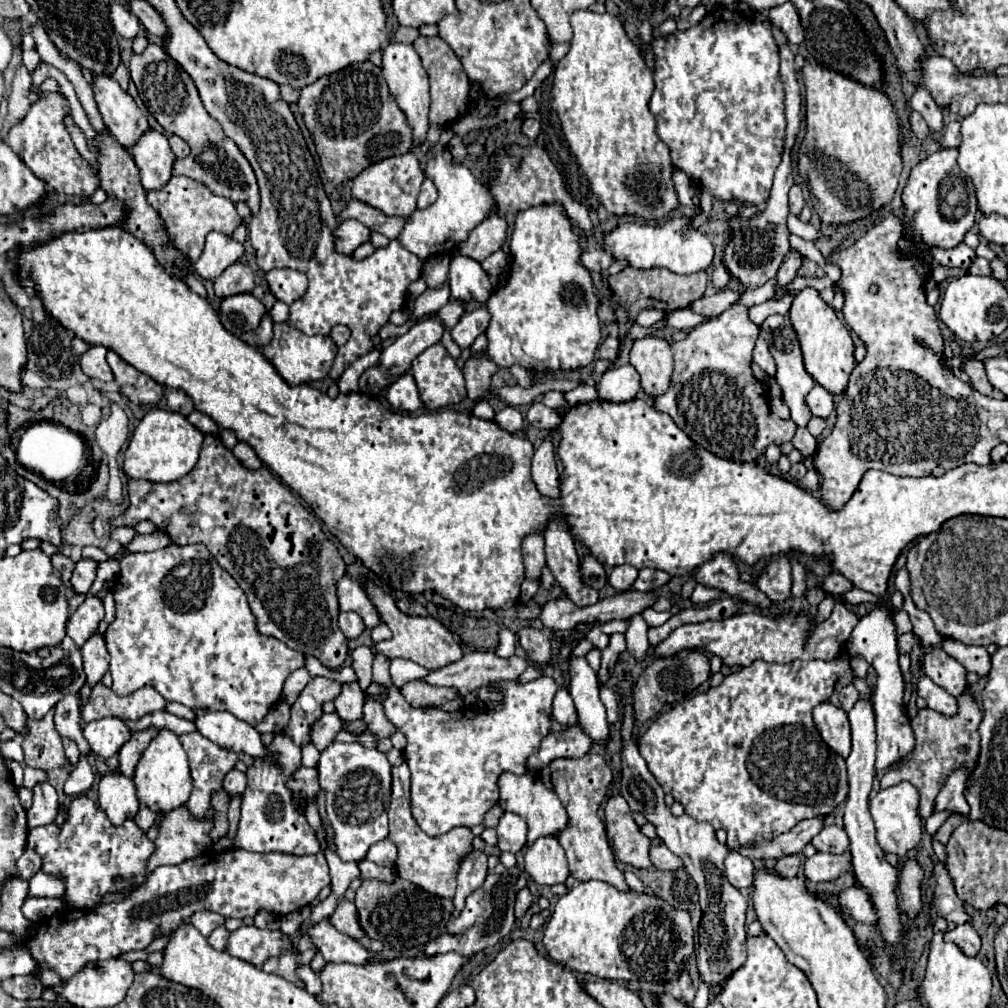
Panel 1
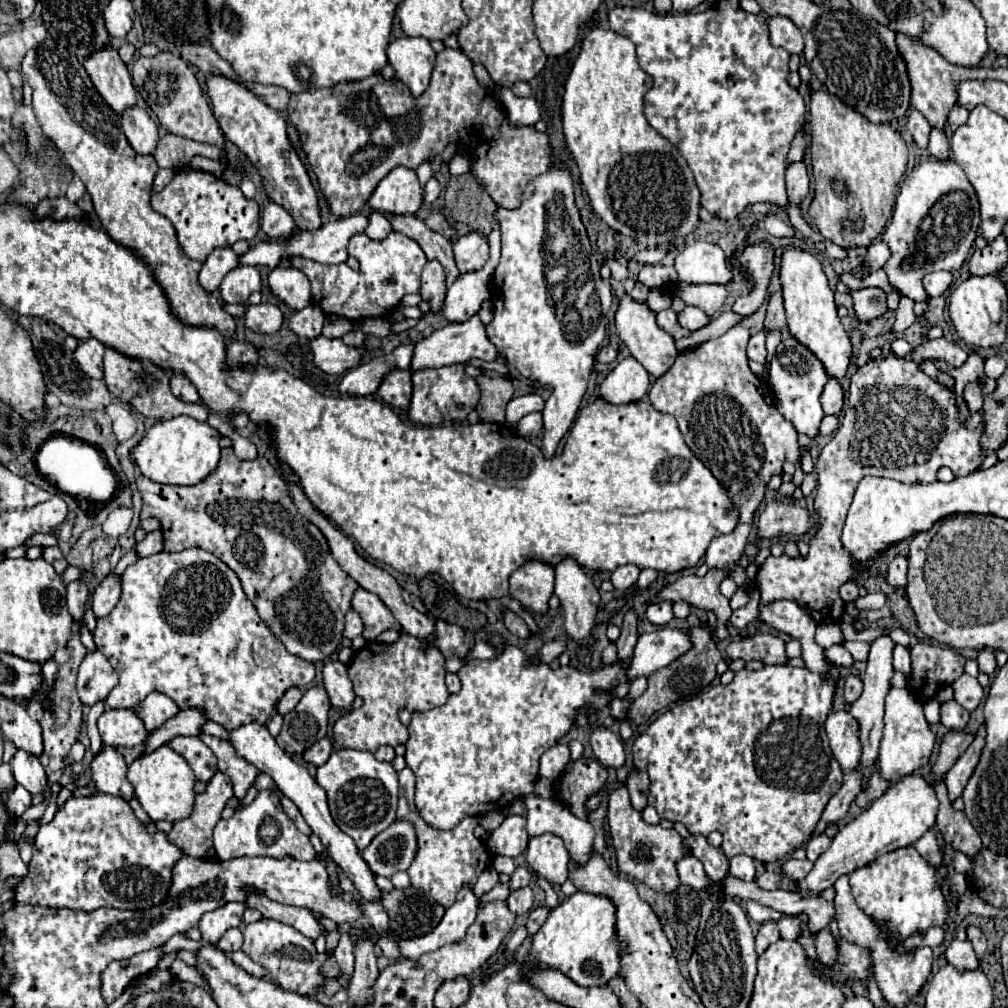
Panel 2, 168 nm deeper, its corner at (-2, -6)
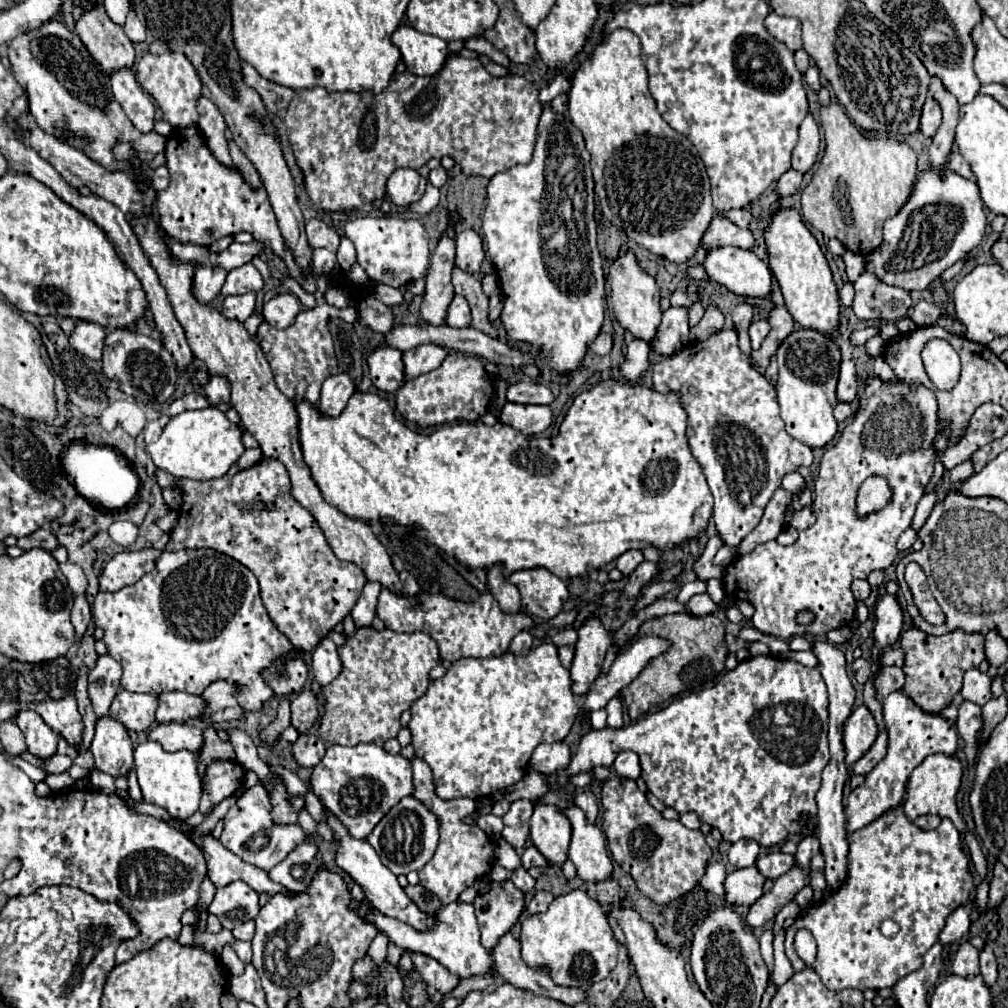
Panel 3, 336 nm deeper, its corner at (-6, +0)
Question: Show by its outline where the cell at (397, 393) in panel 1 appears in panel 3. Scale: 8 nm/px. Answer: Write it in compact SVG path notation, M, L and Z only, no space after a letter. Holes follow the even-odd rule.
M376 348L370 352L368 366L374 386L382 392L398 392L406 382L402 352L394 348Z

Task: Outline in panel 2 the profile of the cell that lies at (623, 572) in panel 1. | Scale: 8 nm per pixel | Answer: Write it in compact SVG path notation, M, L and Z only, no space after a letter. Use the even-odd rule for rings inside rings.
M624 564L624 566L620 566L620 568L616 568L614 572L612 572L612 584L614 584L614 588L618 590L618 592L624 592L624 590L628 590L630 586L634 586L636 584L636 580L638 580L638 574L640 574L640 568L638 566L634 566L634 564Z

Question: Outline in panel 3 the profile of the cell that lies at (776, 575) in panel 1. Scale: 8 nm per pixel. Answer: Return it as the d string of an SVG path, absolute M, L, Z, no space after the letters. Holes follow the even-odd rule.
M878 376L866 378L864 394L860 396L858 412L854 414L852 422L846 424L838 442L828 446L822 462L820 474L814 482L812 492L812 506L816 514L816 524L804 532L798 532L798 540L790 546L780 546L778 542L758 544L754 552L746 556L738 556L728 568L724 576L724 592L732 600L748 600L756 612L752 616L752 624L756 630L778 636L778 638L792 638L796 634L812 634L820 636L828 630L848 626L854 620L856 600L850 592L850 584L854 578L868 578L874 570L888 570L896 558L896 542L904 530L910 528L912 516L916 510L918 500L922 498L928 482L934 474L936 464L936 450L934 440L938 436L938 402L932 390L922 384L904 384L902 380L896 382L882 382ZM870 474L880 474L890 480L894 488L894 504L876 512L874 516L866 516L866 520L856 518L856 492ZM800 612L812 612L814 622L798 624L796 618Z

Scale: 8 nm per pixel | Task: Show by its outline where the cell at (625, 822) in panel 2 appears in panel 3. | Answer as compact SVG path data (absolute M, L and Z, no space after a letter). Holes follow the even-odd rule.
M620 776L608 780L602 786L602 812L604 812L602 828L608 838L608 848L612 852L612 858L624 868L624 872L628 872L636 880L640 892L650 896L654 902L668 904L670 900L680 898L682 894L690 892L698 884L698 880L704 876L704 868L712 856L712 848L706 844L704 834L700 830L688 830L678 820L664 820L660 812L656 812L648 804L646 796L638 790L634 780L620 778Z

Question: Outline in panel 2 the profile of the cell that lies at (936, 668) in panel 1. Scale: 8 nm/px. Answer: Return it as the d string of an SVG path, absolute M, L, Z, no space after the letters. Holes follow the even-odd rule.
M962 674L962 676L952 684L952 688L954 688L954 700L956 700L958 704L962 704L968 712L974 712L974 710L978 708L980 700L982 700L982 696L984 696L982 686L980 686L978 680L976 680L974 676L970 676L970 674Z

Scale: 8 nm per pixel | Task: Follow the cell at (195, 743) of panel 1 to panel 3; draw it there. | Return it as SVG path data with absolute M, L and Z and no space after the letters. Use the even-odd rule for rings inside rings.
M158 724L148 732L148 738L162 744L164 750L168 752L178 752L178 750L190 750L198 754L204 748L204 734L198 726L192 724Z

